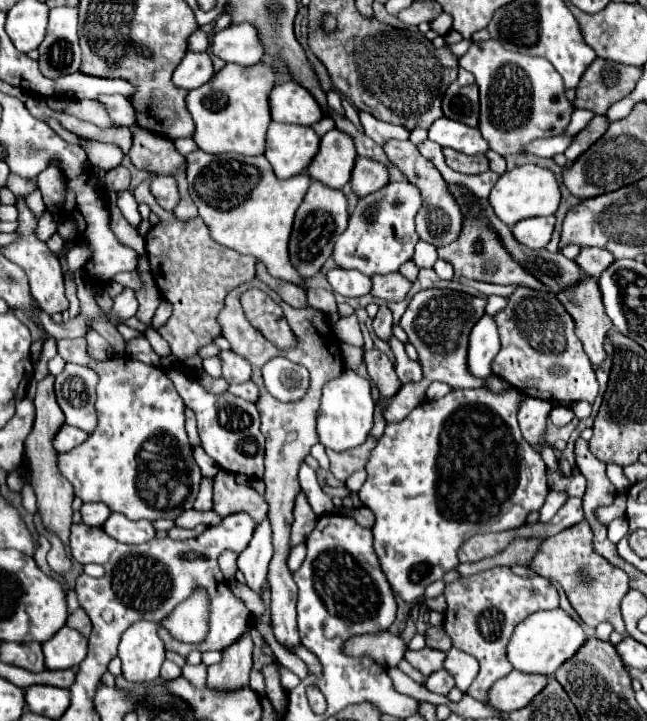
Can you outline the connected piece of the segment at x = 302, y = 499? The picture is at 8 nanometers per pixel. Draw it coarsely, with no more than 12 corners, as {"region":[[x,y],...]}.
{"region":[[306,495],[294,501],[290,548],[312,533],[318,517]]}

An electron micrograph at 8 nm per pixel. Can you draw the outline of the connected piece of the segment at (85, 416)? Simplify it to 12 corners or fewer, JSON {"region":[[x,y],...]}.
{"region":[[66,363],[54,391],[66,423],[92,433],[98,423],[90,367]]}

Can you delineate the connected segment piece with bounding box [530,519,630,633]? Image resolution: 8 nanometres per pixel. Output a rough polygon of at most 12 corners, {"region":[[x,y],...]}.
{"region":[[584,519],[542,541],[530,563],[586,625],[626,629],[622,569],[596,555]]}

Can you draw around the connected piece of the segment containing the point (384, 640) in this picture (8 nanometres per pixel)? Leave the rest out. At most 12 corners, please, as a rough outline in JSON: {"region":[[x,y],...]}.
{"region":[[398,635],[354,637],[348,655],[370,655],[382,667],[396,667],[408,645]]}

